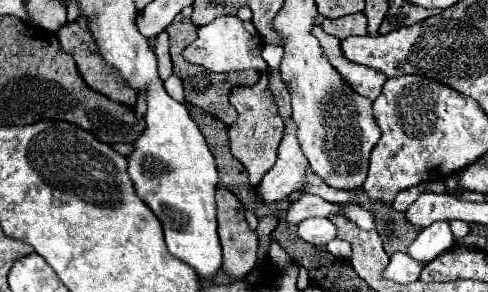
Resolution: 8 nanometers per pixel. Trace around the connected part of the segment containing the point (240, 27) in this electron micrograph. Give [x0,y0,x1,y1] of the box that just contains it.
[184,17,268,73]

